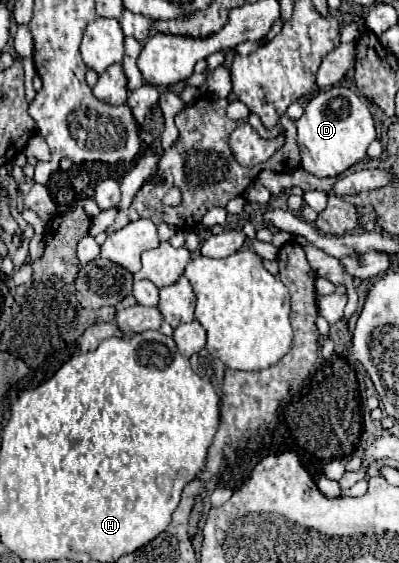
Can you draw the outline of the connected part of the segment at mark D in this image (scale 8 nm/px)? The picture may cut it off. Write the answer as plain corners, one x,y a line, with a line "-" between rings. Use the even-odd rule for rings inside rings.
333,86
331,90
313,96
305,106
305,114
297,120
297,132
301,166
317,178
339,176
347,168
363,162
367,156
367,146
377,136
367,100
345,86

